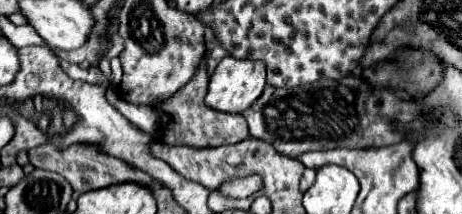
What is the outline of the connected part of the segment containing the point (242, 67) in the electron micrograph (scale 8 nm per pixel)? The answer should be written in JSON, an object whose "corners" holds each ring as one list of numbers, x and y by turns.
{"corners":[[225,56,215,72,211,74,209,80,209,92,205,102,221,112,231,112,231,114,241,114,245,112,261,94,265,84,265,62,257,62,257,60,243,60,243,58,233,58,233,56]]}

